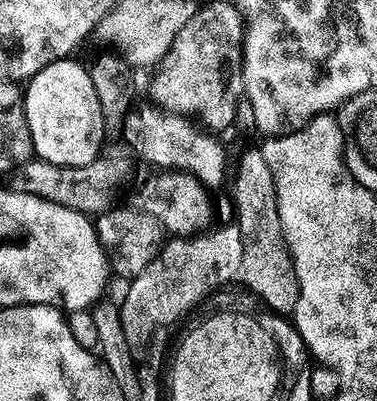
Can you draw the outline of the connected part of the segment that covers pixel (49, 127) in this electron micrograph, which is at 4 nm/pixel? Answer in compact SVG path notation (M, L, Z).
M76 59L55 61L28 78L22 89L24 102L24 128L28 130L28 143L37 158L62 167L86 167L101 156L100 144L104 141L106 126L89 66L79 65Z

